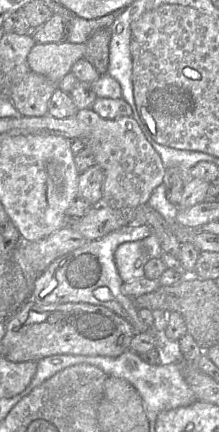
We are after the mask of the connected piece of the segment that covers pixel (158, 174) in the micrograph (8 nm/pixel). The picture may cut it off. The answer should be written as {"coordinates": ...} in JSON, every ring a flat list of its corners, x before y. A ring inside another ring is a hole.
{"coordinates":[[92,108,77,110,75,117,89,127,85,145,91,147,95,163,104,171,102,203,114,209,137,208,147,204,153,190,164,182,166,168,139,123,132,116,105,119]]}

